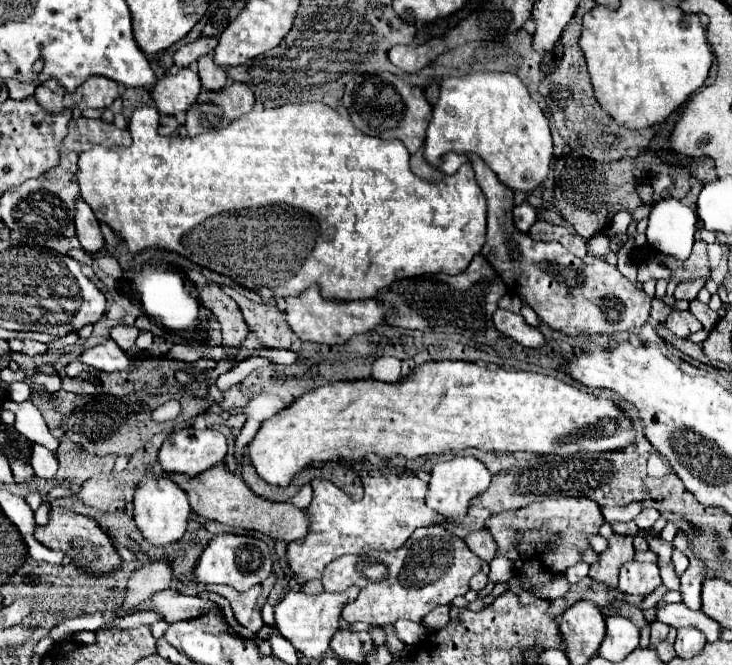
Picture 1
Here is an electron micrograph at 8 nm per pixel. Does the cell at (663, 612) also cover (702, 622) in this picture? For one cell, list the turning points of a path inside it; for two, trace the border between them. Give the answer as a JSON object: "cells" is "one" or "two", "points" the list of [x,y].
{"cells":"one","points":[[699,618]]}

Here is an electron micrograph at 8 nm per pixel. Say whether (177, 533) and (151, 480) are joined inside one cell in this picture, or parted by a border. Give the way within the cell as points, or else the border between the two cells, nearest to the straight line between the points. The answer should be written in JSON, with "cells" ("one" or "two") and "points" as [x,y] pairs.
{"cells":"one","points":[[161,500]]}

